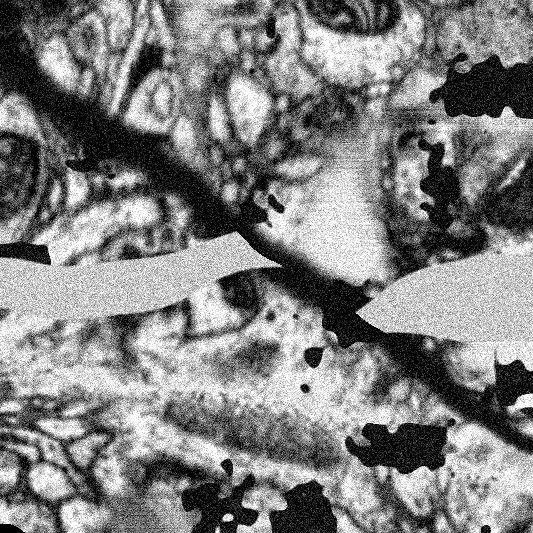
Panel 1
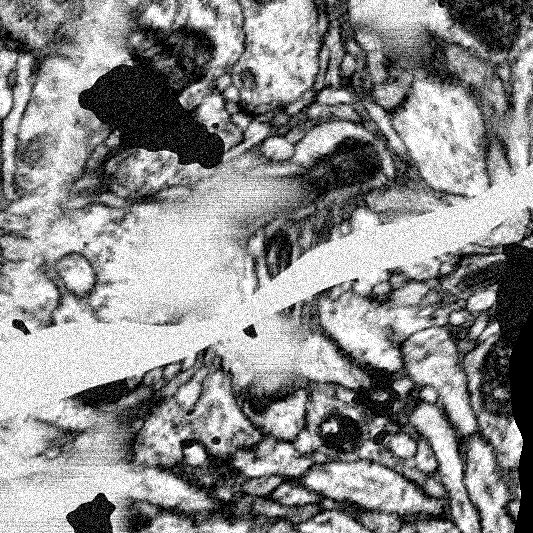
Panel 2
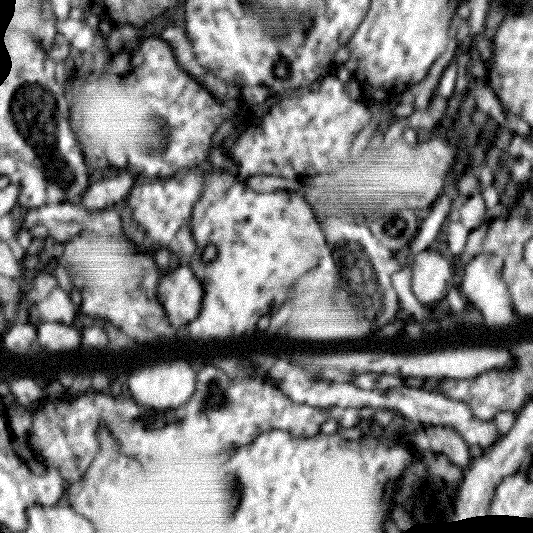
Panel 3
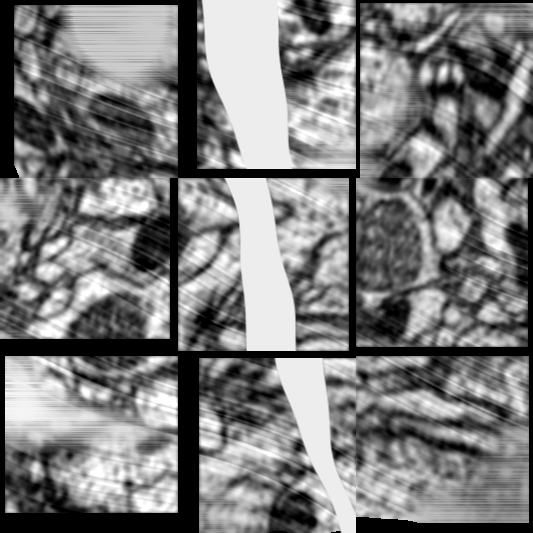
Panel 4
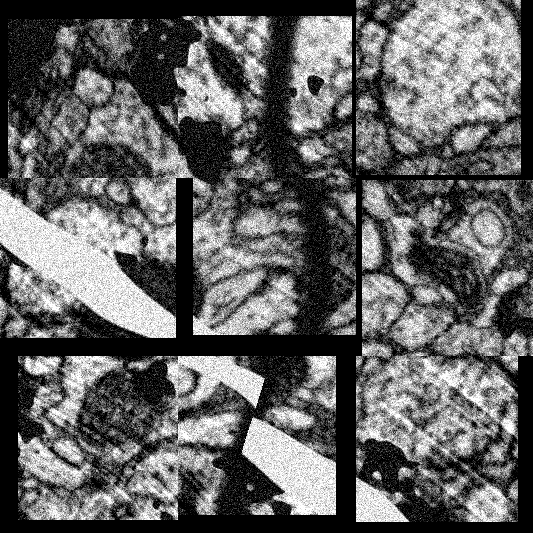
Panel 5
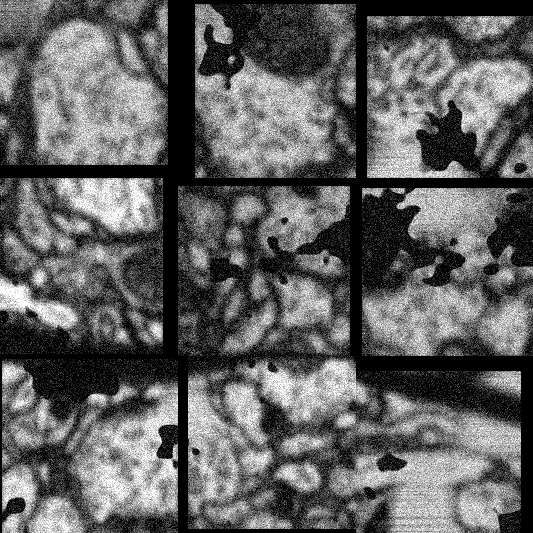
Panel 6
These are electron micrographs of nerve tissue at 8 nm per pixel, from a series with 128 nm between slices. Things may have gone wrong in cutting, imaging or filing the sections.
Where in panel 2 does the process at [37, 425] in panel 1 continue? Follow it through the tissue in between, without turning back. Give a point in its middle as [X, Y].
[338, 528]

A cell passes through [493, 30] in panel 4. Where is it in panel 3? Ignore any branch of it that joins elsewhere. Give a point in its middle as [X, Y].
[445, 85]

